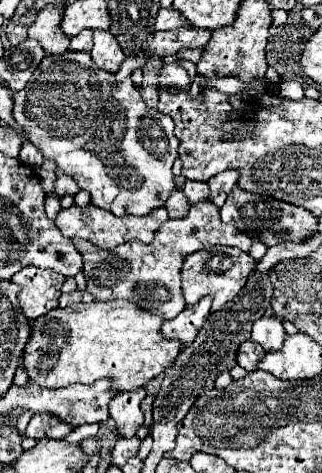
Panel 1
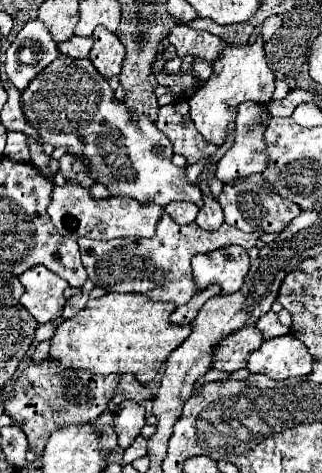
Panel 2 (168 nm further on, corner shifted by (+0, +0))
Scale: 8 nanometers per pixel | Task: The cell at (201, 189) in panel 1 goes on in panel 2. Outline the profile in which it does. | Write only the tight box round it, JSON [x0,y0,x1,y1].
[196,195,224,231]

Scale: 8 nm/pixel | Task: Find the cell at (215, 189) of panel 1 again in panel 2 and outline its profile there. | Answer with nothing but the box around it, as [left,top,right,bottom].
[216,101,268,183]

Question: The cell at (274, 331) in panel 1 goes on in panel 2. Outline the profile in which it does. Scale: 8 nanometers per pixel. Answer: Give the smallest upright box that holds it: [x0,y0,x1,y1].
[256,311,290,339]

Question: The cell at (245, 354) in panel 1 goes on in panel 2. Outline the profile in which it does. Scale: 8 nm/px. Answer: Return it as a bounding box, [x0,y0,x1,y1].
[212,327,262,373]

